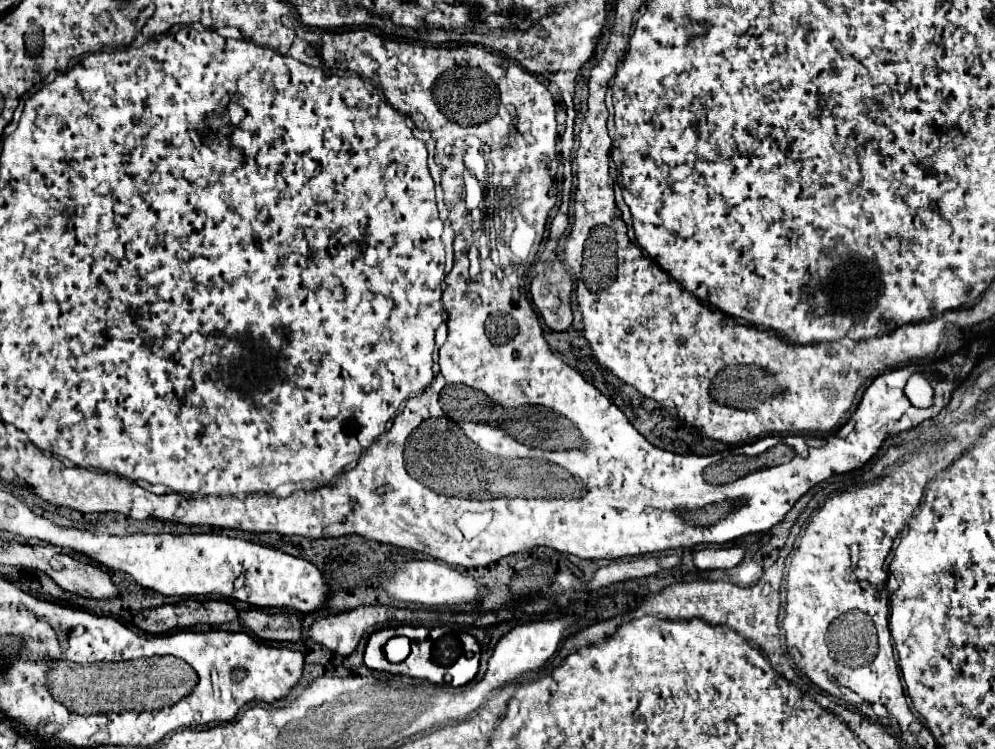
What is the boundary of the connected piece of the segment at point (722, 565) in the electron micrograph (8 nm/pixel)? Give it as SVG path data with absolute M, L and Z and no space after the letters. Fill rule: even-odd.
M731 547L731 549L701 549L695 553L695 567L697 569L731 569L743 559L743 549Z

